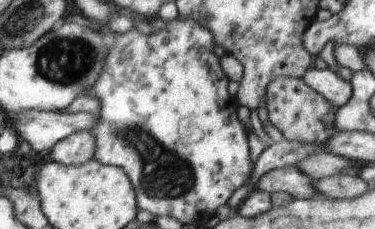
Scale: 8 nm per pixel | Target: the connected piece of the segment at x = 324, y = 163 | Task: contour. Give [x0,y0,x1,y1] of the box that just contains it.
[298,152,356,179]

